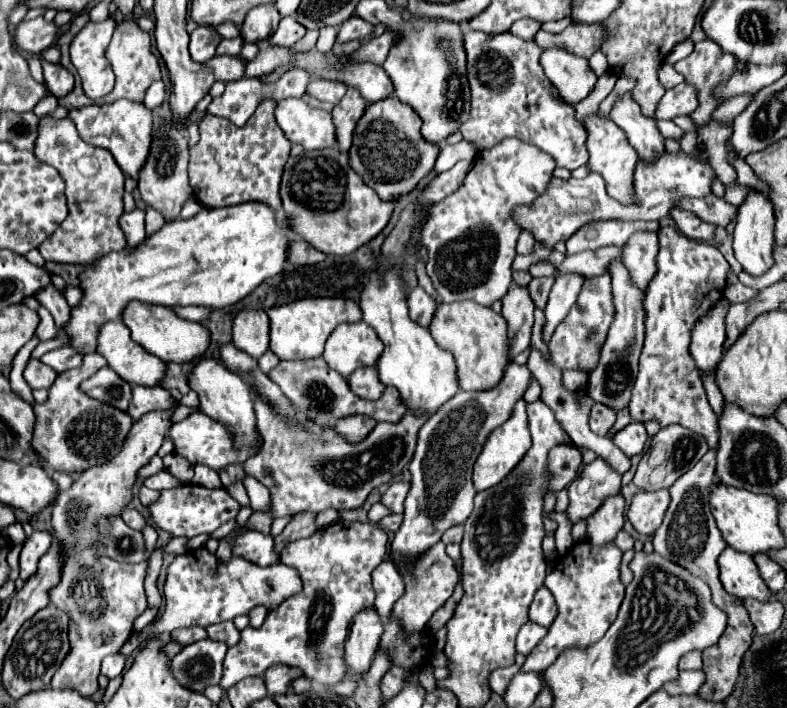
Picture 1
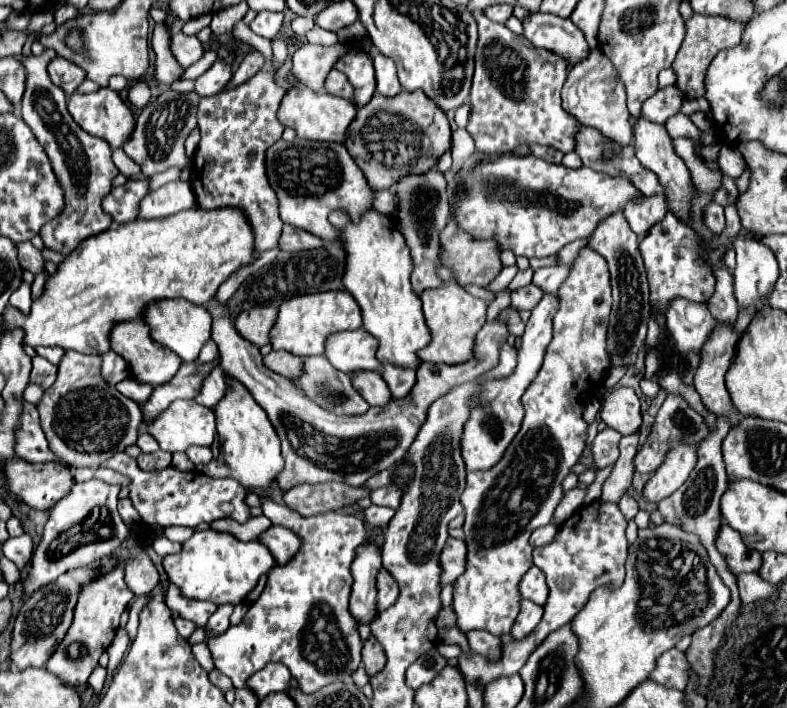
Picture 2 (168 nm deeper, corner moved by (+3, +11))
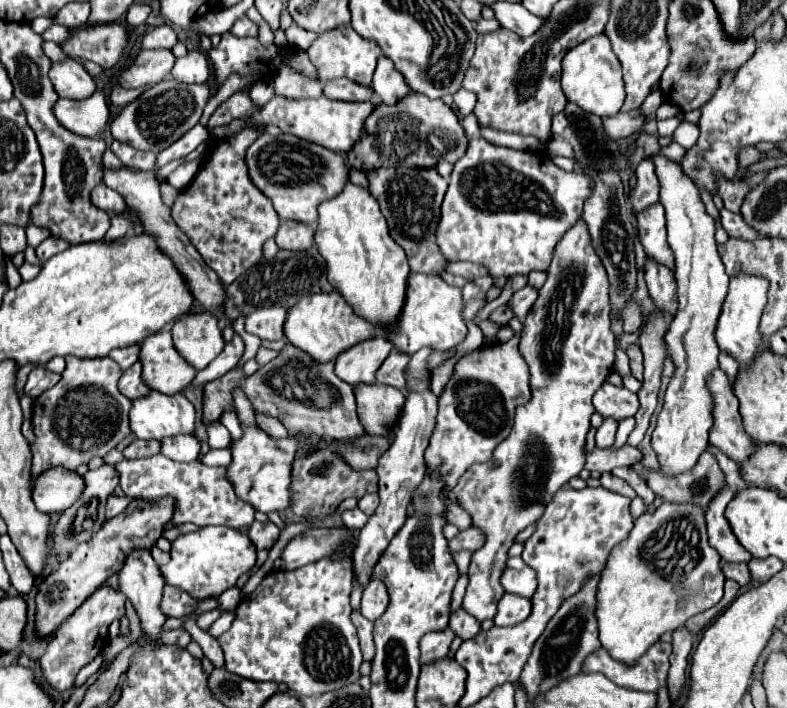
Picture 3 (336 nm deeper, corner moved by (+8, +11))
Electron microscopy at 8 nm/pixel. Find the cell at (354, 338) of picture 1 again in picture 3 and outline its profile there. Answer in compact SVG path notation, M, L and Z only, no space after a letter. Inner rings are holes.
M374 337L350 347L336 357L336 375L352 387L360 383L374 383L376 371L390 355L392 343L386 337Z

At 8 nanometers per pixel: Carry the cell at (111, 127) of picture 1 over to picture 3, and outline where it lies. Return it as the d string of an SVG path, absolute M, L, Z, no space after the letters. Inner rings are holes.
M94 91L94 95L84 101L58 99L52 111L64 129L82 137L98 137L110 115L106 95L102 91Z

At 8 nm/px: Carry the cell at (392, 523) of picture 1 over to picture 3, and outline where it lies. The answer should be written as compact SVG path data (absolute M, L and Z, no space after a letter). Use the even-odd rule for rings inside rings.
M356 507L352 511L344 511L342 513L342 521L344 521L344 527L348 527L348 529L362 529L366 525L368 517Z

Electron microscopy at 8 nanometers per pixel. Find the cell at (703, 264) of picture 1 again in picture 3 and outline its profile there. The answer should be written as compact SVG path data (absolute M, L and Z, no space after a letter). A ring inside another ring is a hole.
M656 203L656 205L650 205L648 209L642 209L638 213L638 227L640 227L640 241L644 245L646 255L674 269L674 253L666 243L664 207Z

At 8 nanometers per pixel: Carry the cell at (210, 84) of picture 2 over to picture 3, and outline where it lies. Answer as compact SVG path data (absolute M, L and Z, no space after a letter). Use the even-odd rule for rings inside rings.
M188 51L184 57L176 61L170 73L176 81L182 83L206 83L212 77L210 65L208 65L208 55L200 51Z

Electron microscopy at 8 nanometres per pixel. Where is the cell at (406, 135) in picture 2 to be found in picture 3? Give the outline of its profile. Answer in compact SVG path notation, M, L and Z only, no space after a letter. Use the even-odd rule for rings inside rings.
M412 93L396 105L376 105L374 113L368 117L362 141L348 153L348 163L362 171L378 167L436 167L444 157L444 161L454 165L464 155L466 147L468 137L458 115L442 99L428 99L420 93Z

